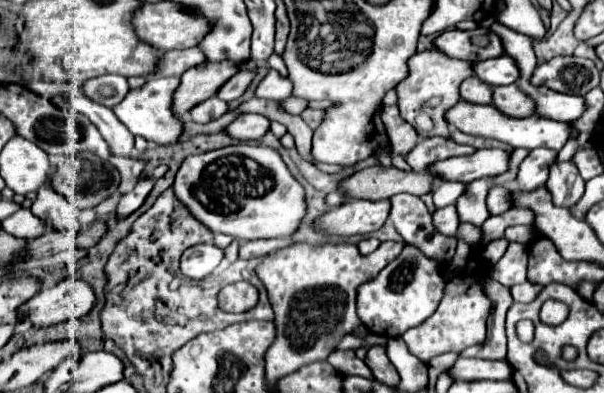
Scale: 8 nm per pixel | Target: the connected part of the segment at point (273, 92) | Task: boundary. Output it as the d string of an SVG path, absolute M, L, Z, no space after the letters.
M268 69L266 77L260 81L260 85L254 91L254 97L272 99L272 101L282 101L290 95L292 95L292 81L282 77L276 69Z

